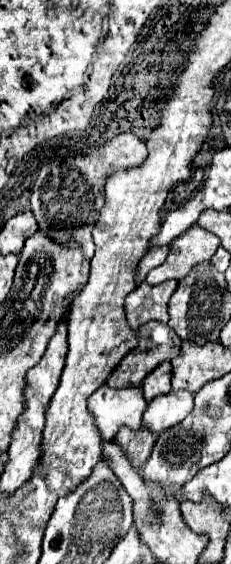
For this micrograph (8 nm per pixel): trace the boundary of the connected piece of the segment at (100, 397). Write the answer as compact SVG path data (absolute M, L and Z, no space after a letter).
M104 384L88 398L88 410L94 416L102 442L112 440L122 426L138 430L146 406L140 388L114 390Z

